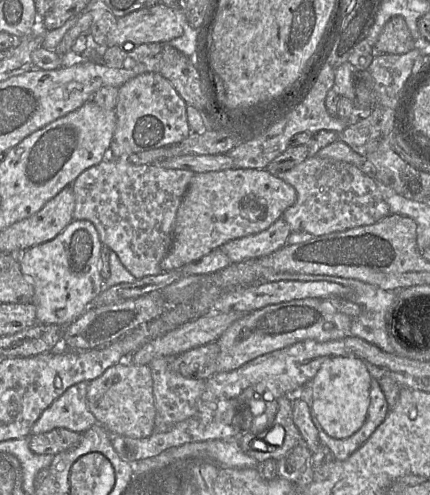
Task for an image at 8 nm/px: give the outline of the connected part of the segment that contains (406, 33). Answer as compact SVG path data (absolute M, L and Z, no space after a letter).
M393 16L384 25L374 45L374 57L378 54L404 54L414 49L414 41L405 19Z

